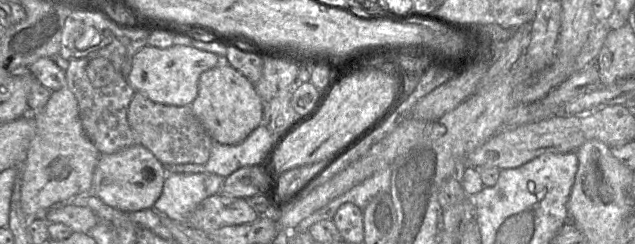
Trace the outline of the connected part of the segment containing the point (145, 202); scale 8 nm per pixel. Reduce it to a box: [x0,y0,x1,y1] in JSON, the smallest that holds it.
[91,144,166,212]

